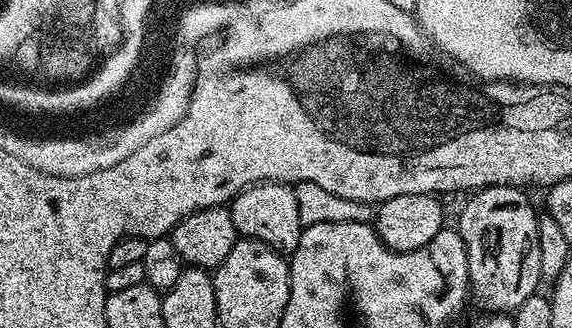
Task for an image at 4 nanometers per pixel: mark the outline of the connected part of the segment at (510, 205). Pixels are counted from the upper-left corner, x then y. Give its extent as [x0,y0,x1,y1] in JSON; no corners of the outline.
[456,186,544,312]

